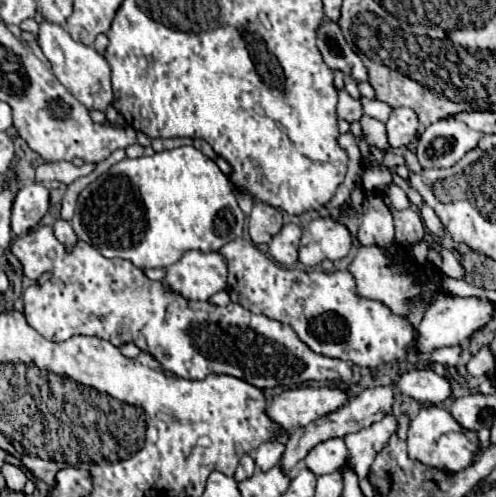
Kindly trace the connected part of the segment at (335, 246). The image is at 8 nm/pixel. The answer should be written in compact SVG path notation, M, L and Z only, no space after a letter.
M328 216L314 218L300 240L298 258L304 266L320 266L324 260L342 260L352 248L352 234L346 224Z

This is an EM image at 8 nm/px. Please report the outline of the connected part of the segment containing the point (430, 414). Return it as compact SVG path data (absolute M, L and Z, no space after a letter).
M426 406L418 412L418 416L410 422L408 430L408 456L440 470L460 472L474 464L478 450L478 434L462 428L454 416L442 406Z

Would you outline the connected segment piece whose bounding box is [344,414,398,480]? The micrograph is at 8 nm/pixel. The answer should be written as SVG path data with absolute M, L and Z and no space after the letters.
M388 414L380 422L372 424L370 428L348 434L344 438L344 442L348 446L348 458L346 460L350 460L350 468L354 468L356 476L360 480L368 476L368 470L370 470L370 464L374 462L374 456L382 450L382 446L388 442L390 434L396 428L398 428L396 416Z

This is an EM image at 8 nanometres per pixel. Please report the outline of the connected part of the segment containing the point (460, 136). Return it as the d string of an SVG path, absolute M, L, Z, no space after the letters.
M456 118L438 120L418 138L416 156L422 168L452 168L478 146L480 138L480 132L474 132Z

